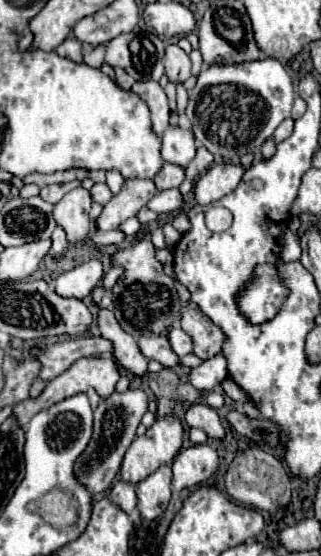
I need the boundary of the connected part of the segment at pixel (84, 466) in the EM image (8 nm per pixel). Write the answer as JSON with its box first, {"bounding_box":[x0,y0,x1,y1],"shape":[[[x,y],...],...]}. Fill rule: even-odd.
{"bounding_box":[75,388,149,496],"shape":[[[141,388],[113,392],[111,396],[101,398],[97,410],[93,412],[95,420],[93,420],[91,442],[75,462],[75,478],[77,478],[77,482],[81,482],[81,486],[85,486],[89,490],[91,496],[107,490],[111,486],[113,478],[117,476],[125,450],[129,448],[129,444],[135,438],[135,430],[141,422],[141,416],[147,412],[147,402],[149,402],[149,398]]]}

